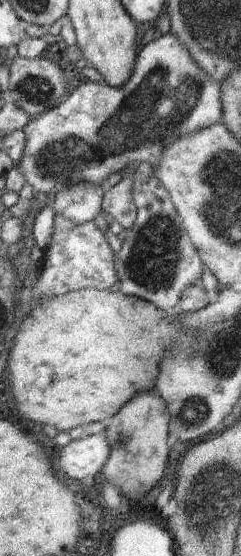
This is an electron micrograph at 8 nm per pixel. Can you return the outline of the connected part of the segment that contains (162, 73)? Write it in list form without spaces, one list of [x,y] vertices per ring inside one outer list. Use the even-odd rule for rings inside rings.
[[[166,27],[163,36],[157,39],[157,41],[151,41],[147,47],[143,47],[143,49],[139,51],[133,65],[134,67],[129,79],[127,79],[120,88],[84,80],[82,84],[70,91],[57,107],[43,112],[36,118],[32,118],[32,120],[24,127],[23,131],[27,136],[26,146],[22,159],[17,163],[17,167],[21,166],[19,172],[23,175],[26,183],[31,185],[37,195],[41,194],[44,195],[44,197],[50,197],[51,195],[55,195],[68,183],[89,182],[92,184],[105,185],[105,181],[111,173],[121,171],[121,169],[124,169],[127,164],[132,162],[139,164],[141,162],[150,163],[155,172],[158,168],[162,151],[166,148],[167,141],[170,141],[172,144],[183,135],[194,134],[200,129],[208,128],[214,123],[221,121],[222,93],[219,86],[217,86],[216,81],[213,81],[211,77],[209,77],[209,75],[207,75],[205,71],[193,61],[193,58],[189,55],[186,47],[181,45],[176,34],[169,32]]]

